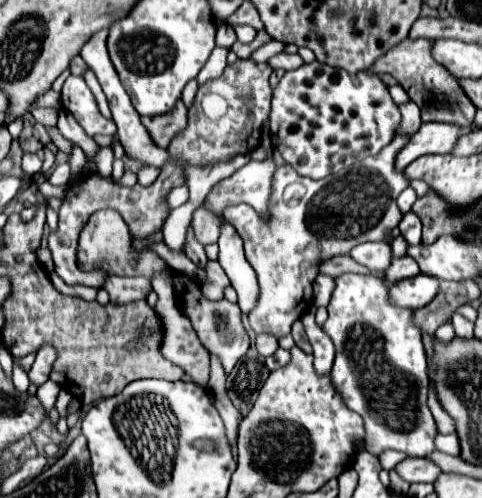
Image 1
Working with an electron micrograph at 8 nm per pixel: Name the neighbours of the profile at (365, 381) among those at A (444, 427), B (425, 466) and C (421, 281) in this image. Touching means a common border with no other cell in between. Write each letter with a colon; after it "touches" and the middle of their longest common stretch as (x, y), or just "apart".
A: touches (429, 407)
B: touches (418, 457)
C: touches (397, 304)

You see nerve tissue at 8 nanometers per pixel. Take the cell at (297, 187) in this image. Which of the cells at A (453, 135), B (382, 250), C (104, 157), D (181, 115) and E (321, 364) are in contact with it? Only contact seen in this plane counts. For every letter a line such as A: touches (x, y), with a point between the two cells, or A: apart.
A: touches (398, 155)
B: touches (365, 241)
C: apart
D: apart
E: touches (304, 310)

